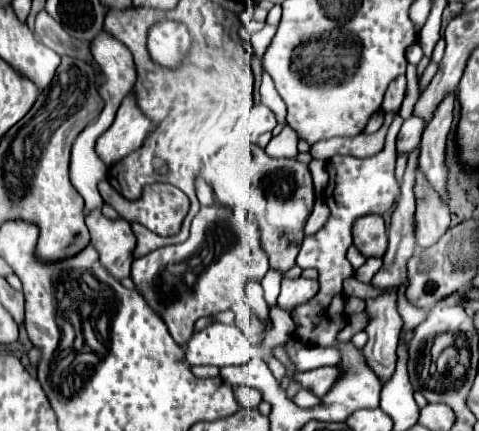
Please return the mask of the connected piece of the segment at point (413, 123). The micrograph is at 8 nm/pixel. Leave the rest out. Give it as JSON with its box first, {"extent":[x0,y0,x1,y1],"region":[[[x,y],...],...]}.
{"extent":[397,116,425,152],"region":[[[411,116],[409,120],[405,120],[397,136],[397,152],[411,152],[413,148],[419,148],[423,128],[425,128],[425,120],[417,116]]]}

